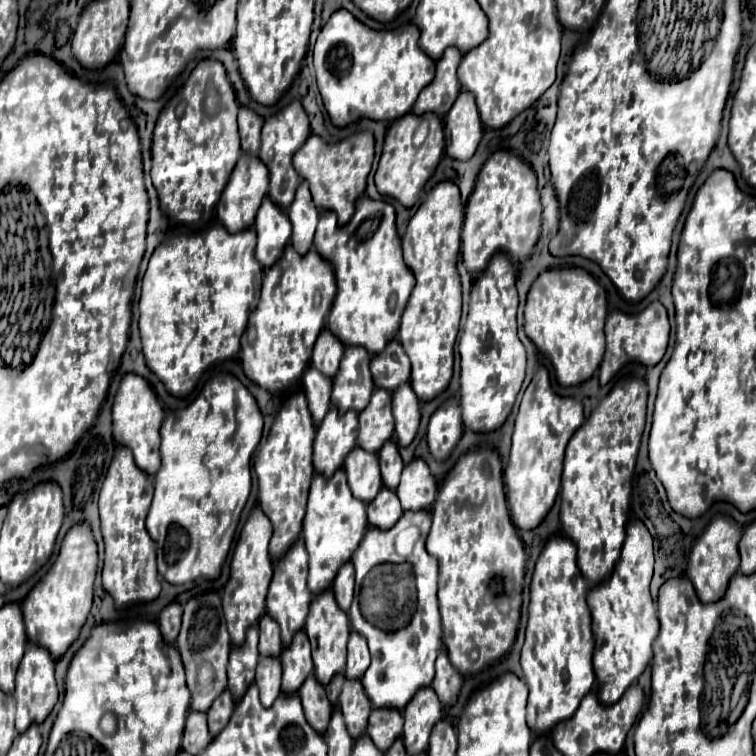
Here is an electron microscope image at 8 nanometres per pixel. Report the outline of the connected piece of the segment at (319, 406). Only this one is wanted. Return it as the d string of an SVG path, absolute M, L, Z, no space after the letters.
M310 367L302 377L302 389L308 399L308 409L312 413L314 425L320 425L320 421L324 419L324 413L328 413L330 409L332 381L320 371L316 371L314 367Z

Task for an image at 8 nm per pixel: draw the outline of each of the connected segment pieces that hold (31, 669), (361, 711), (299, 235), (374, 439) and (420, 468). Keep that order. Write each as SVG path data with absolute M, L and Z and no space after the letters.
M32 643L26 645L24 659L16 673L14 699L16 699L16 731L18 733L24 733L32 723L42 725L44 719L52 713L58 701L58 687L54 681L54 659L50 657L46 649L40 649L38 645L32 645Z
M356 679L344 681L338 707L344 715L350 737L352 739L362 737L366 731L366 723L368 723L368 715L372 711L372 705L370 705L370 699L366 697L360 681L356 681Z
M306 181L300 183L296 197L294 197L294 203L288 207L288 217L292 221L290 243L300 255L304 255L312 249L314 231L316 231L318 217L320 217L320 211L316 209L316 205L312 201L312 195L310 195Z
M376 389L368 407L360 413L358 447L370 453L378 453L386 441L394 437L392 395L384 389Z
M414 459L402 471L402 481L396 489L396 495L404 511L430 509L438 493L438 483L430 475L428 465L422 459Z

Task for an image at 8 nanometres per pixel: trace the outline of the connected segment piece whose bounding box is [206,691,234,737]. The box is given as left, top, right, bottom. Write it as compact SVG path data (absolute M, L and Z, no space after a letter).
M224 691L210 707L208 715L208 731L210 737L216 737L216 733L220 733L220 729L224 729L224 725L228 725L228 717L232 715L234 709L234 699L228 691Z

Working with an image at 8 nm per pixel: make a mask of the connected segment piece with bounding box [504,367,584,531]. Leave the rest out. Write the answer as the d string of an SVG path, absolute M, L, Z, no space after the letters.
M540 367L524 391L520 411L516 417L516 425L514 425L510 461L504 471L510 517L512 517L512 523L520 531L536 529L544 521L548 511L552 509L558 489L560 489L564 449L572 433L582 423L584 423L582 403L570 397L566 399L558 397L550 387L548 371Z

